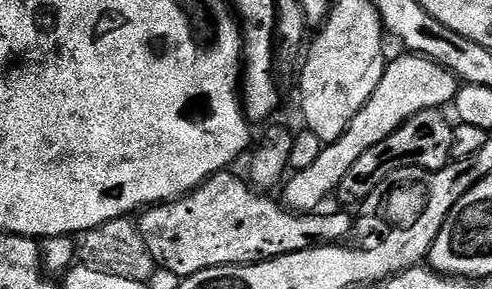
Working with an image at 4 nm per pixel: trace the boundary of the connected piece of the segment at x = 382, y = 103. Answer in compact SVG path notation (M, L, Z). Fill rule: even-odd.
M401 54L395 59L393 56L387 62L384 77L380 77L380 85L376 85L376 93L372 93L360 113L352 117L348 129L344 129L344 133L336 137L336 141L325 144L321 148L322 152L315 157L314 163L300 168L294 176L290 175L285 180L280 199L289 210L299 213L317 212L321 208L318 206L329 195L331 198L344 177L348 177L348 169L352 169L352 165L356 165L356 161L360 161L360 157L364 157L364 153L368 153L372 145L380 145L380 141L384 141L416 113L445 108L445 103L446 106L453 104L458 95L460 80L452 72L423 55Z

